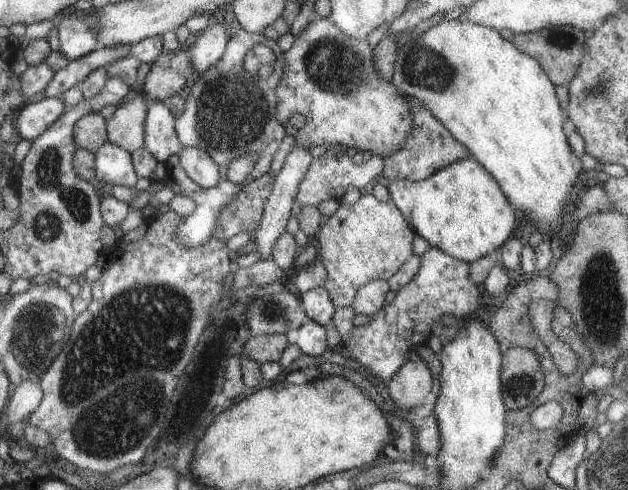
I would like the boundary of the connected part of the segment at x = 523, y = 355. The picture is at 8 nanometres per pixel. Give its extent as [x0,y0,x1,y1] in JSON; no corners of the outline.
[502,346,545,410]

